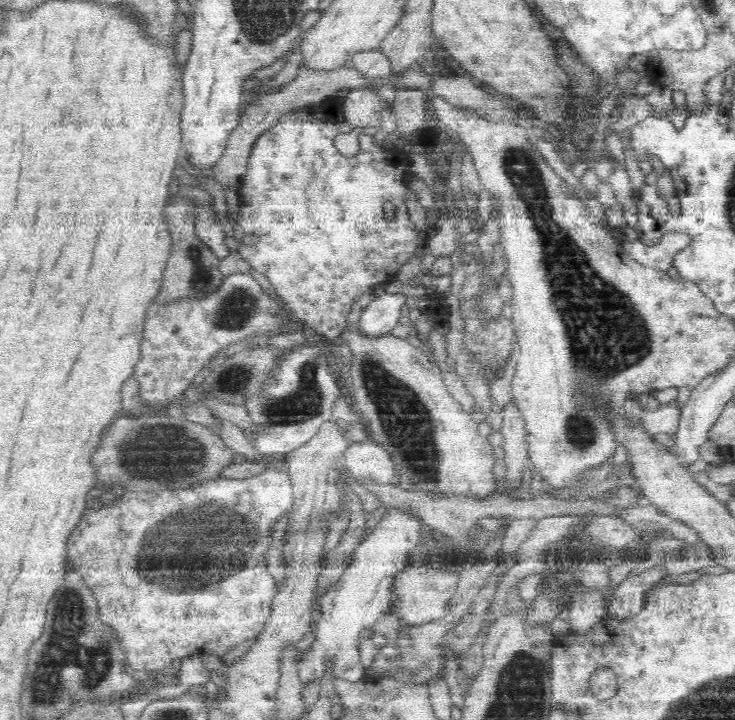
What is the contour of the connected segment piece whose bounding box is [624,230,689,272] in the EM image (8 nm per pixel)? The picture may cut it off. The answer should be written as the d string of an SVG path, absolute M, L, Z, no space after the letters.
M669 230L658 240L658 244L640 243L638 240L624 242L624 250L645 267L666 271L670 270L676 255L688 244L686 234Z

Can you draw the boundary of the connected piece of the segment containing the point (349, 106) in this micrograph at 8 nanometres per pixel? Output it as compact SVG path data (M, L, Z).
M364 88L344 92L342 98L345 120L357 127L376 127L380 124L382 103Z

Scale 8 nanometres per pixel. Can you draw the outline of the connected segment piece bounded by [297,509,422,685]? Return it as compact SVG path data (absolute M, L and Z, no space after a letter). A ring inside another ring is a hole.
M390 509L386 516L377 523L372 534L368 535L350 555L350 564L345 572L320 598L320 619L317 620L316 626L313 628L316 631L316 642L312 642L308 652L300 658L297 667L299 670L300 680L303 685L307 685L311 681L320 682L324 672L323 663L326 662L328 656L335 658L334 676L348 682L358 682L364 677L364 667L360 664L358 636L360 632L371 624L380 616L386 609L392 609L393 597L391 596L390 586L392 584L392 576L399 568L402 568L407 561L407 554L415 549L422 541L420 540L420 521L412 518L412 516L404 516Z

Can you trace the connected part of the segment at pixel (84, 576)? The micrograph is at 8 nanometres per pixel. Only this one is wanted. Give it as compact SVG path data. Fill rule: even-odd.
M264 470L260 474L230 480L218 476L216 480L196 482L186 488L160 489L160 490L128 490L117 491L112 504L102 505L102 508L85 508L79 525L72 532L67 541L65 555L65 569L67 573L76 573L84 581L89 592L98 604L99 623L104 624L109 631L114 632L114 642L120 646L124 653L127 665L140 672L160 672L168 667L175 659L190 656L190 654L204 654L222 656L228 652L231 644L247 639L252 635L260 635L271 617L272 597L276 594L279 584L276 578L268 572L268 550L277 545L277 524L285 519L285 514L293 508L292 488L285 470Z

